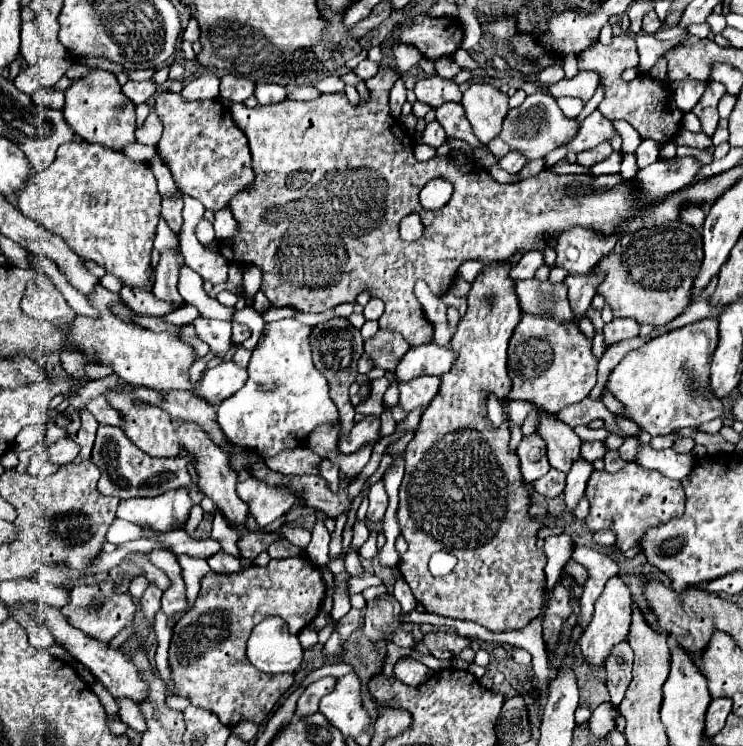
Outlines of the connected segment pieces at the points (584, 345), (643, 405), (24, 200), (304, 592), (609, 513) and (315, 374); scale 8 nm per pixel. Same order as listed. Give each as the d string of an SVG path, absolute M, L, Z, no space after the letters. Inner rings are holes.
M522 316L508 346L508 376L512 380L510 400L538 404L546 412L584 400L596 384L598 358L592 354L592 340L574 324L558 324L550 316Z
M710 318L650 338L642 348L628 352L610 372L606 392L626 408L624 418L638 424L650 436L672 434L680 428L694 428L720 418L724 412L722 400L702 396L710 390L710 358L716 342L718 326Z
M74 138L58 148L50 168L26 180L18 196L18 208L24 216L60 236L84 260L104 266L126 286L150 290L150 252L160 200L150 166Z
M294 556L284 560L270 560L266 568L260 566L248 566L240 572L232 574L216 574L208 572L200 580L200 592L196 598L194 608L178 620L178 624L172 628L172 644L170 644L170 668L172 668L172 680L176 684L178 696L186 696L192 700L194 706L204 708L208 712L214 712L224 726L236 726L242 720L250 720L254 724L262 724L266 716L272 712L280 696L294 684L292 674L282 676L270 676L258 672L246 658L246 640L256 624L260 624L268 616L280 616L292 634L300 634L304 626L308 626L316 614L320 612L322 600L326 596L326 584L322 578L322 572L314 566L310 558Z
M628 462L620 472L608 474L608 472L592 472L586 496L590 500L590 514L586 518L586 524L592 532L610 528L618 536L618 548L626 552L634 544L638 544L640 536L650 526L660 526L672 518L682 516L684 512L684 488L678 480L670 480L662 476L656 470L646 470L636 466L634 462Z
M294 318L266 324L252 352L246 384L234 396L218 404L216 410L218 424L234 446L270 458L282 450L298 448L316 426L338 420L328 382L312 362L310 340L304 332L312 332L312 326Z

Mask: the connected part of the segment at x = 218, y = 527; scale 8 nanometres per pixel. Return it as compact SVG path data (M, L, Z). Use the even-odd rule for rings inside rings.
M216 512L214 514L214 528L212 528L212 538L218 540L222 544L222 552L226 554L232 554L232 556L240 556L238 554L238 546L236 546L236 540L238 540L238 532L232 530L226 522L226 518Z

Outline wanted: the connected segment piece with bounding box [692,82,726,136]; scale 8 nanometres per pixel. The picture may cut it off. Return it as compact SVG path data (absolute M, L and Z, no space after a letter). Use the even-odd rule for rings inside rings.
M708 82L704 96L698 100L698 104L692 108L692 112L698 116L700 124L702 124L702 132L706 136L712 136L718 128L718 102L720 98L726 94L724 84L720 82Z

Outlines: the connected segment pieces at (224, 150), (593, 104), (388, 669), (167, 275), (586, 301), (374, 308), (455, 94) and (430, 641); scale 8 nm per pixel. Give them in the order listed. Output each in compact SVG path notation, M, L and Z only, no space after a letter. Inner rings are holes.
M162 92L156 98L154 110L164 124L158 142L158 154L170 168L178 188L184 194L200 200L204 208L216 212L228 206L230 198L248 188L254 180L252 158L244 132L234 124L230 110L218 100L188 102L180 94Z
M600 88L600 90L598 90L598 92L596 92L596 94L592 96L592 98L590 98L590 102L588 102L588 104L585 104L583 110L577 116L578 128L580 128L582 121L588 115L592 114L592 112L594 112L596 108L598 108L598 104L600 104L600 100L602 100L602 88Z
M388 640L386 642L386 650L388 650L388 660L386 660L386 666L384 666L384 674L388 676L388 678L392 678L394 676L394 672L392 672L392 668L394 668L394 664L404 656L404 654L408 654L410 650L404 650L404 648L398 648L392 640Z
M160 252L160 262L156 266L156 284L154 296L166 302L182 302L178 294L178 274L184 264L182 252Z
M604 272L566 276L564 282L568 286L568 300L570 300L570 306L578 318L582 318L586 314L586 310L590 308L590 302L596 294L596 288L604 280L604 276L606 276Z
M372 298L366 306L364 306L364 318L366 320L378 320L384 312L384 302L380 298Z
M428 76L428 78L418 80L414 86L414 94L418 102L424 102L432 108L438 108L446 102L462 102L460 86L440 76Z
M430 632L424 636L424 644L428 646L430 654L438 660L452 660L458 656L458 652L466 646L470 646L470 640L460 634L448 634L448 632Z

